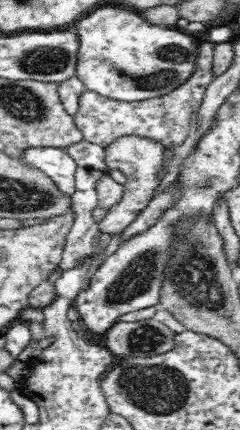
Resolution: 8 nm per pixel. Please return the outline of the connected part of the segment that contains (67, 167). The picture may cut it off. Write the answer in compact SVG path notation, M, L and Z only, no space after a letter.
M38 147L27 150L19 159L21 163L40 169L50 177L56 186L71 196L75 190L75 174L77 163L67 153L67 149L54 147Z

